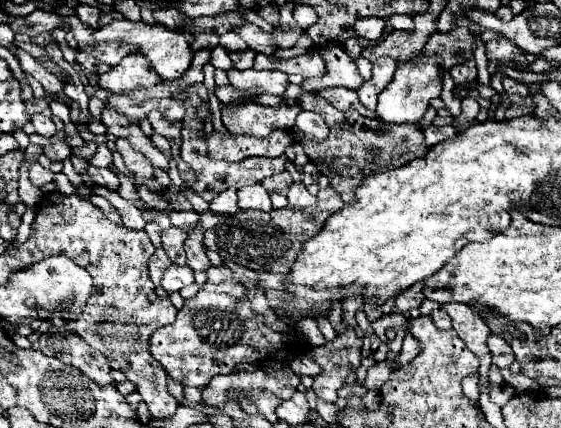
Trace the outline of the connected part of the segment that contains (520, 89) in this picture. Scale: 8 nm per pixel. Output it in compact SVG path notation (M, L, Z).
M508 76L502 78L502 84L504 84L504 90L506 90L508 94L522 94L522 96L528 94L528 88L526 88L522 82L516 82L516 80L508 78Z

